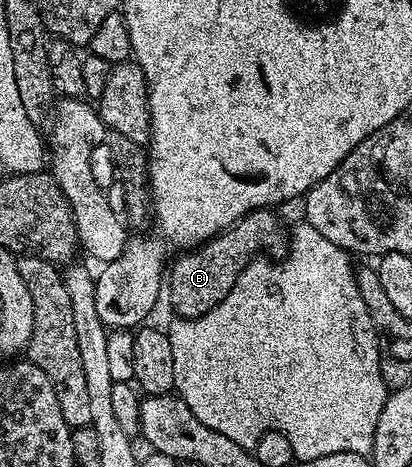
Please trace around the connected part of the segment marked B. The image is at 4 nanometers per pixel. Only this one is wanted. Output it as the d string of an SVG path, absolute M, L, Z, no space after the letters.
M255 208L243 219L235 221L226 232L196 248L182 251L178 255L181 257L172 261L167 272L167 296L169 292L169 300L180 319L194 320L223 302L231 286L235 286L239 274L258 254L268 254L277 262L284 260L291 247L291 236L275 213L267 208Z

